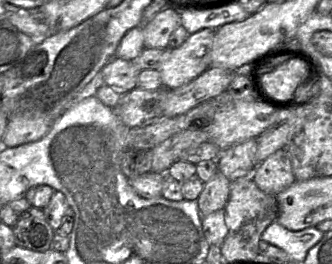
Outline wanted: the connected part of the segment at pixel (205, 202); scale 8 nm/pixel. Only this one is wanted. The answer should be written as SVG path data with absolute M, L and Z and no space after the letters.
M219 171L204 183L203 190L196 200L201 217L224 209L229 199L230 187L231 181Z

